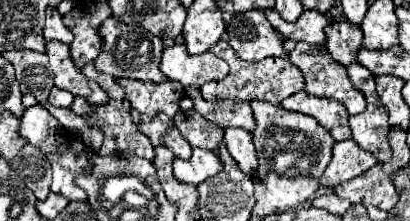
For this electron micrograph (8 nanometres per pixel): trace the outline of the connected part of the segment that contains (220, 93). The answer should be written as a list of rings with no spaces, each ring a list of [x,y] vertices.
[[[219,41],[217,45],[211,47],[211,51],[221,57],[223,61],[227,61],[229,65],[229,73],[225,79],[221,81],[211,81],[211,83],[205,83],[201,87],[201,95],[205,101],[223,101],[223,99],[233,99],[233,101],[253,101],[253,99],[263,99],[263,101],[269,101],[269,103],[275,103],[279,105],[285,97],[297,93],[303,89],[303,75],[301,71],[285,57],[269,57],[269,59],[263,59],[263,61],[257,61],[249,63],[239,59],[235,55],[235,51],[229,47],[227,41]]]

